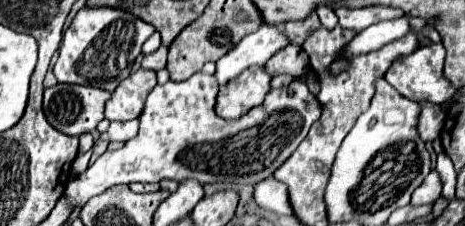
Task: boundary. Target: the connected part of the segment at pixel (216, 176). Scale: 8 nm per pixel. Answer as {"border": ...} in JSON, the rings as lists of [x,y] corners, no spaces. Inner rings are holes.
{"border":[[[195,73],[191,79],[175,83],[167,81],[165,85],[157,85],[145,103],[145,109],[141,113],[141,127],[139,133],[125,143],[123,149],[117,151],[105,151],[85,173],[81,173],[75,179],[69,179],[63,199],[69,203],[71,209],[83,207],[91,197],[103,193],[105,189],[113,185],[129,185],[133,181],[141,183],[159,183],[163,179],[195,179],[199,183],[259,183],[273,175],[275,169],[279,169],[289,155],[295,149],[287,149],[287,143],[295,147],[301,143],[309,131],[309,127],[321,117],[321,103],[317,103],[317,97],[307,89],[305,81],[295,79],[287,87],[271,89],[265,97],[265,101],[251,109],[247,117],[241,117],[237,121],[223,121],[215,115],[215,95],[219,91],[219,85],[213,75]]]}

